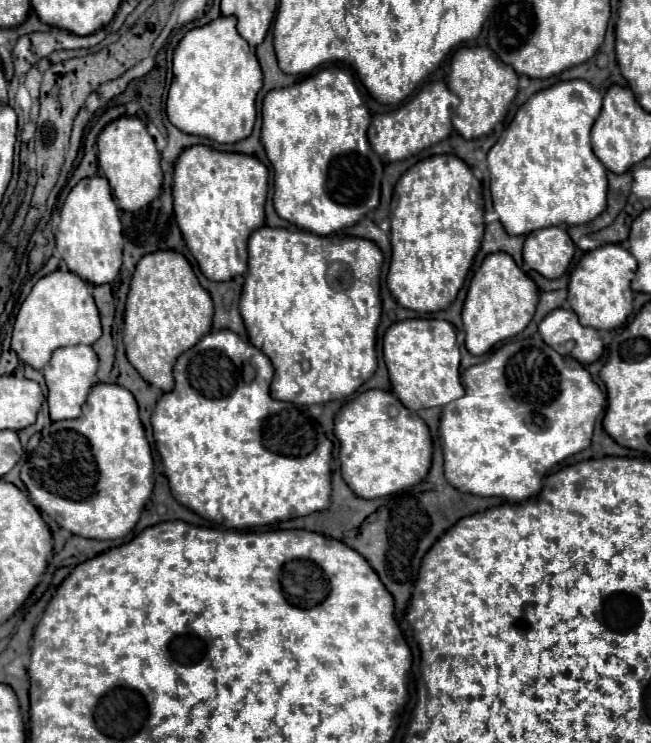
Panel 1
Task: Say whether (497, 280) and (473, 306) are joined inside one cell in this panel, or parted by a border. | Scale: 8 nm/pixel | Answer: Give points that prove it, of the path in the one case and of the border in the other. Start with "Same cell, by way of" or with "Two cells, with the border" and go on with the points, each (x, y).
Same cell, by way of (475, 293)

